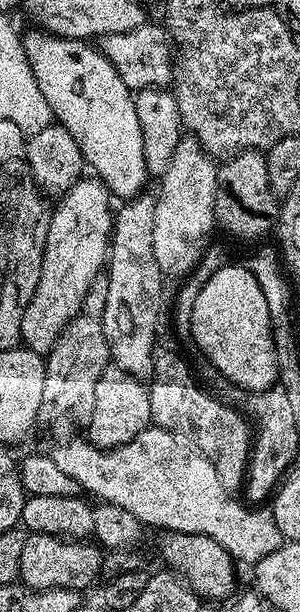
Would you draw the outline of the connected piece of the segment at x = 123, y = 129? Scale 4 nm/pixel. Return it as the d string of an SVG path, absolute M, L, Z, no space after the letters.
M30 31L22 37L22 46L26 52L28 63L32 67L32 75L36 75L36 83L44 99L48 99L48 107L53 120L68 131L72 131L72 139L82 152L83 162L92 168L97 177L115 198L129 199L143 192L142 184L148 181L146 164L144 163L144 139L140 139L140 122L136 120L136 103L134 93L125 85L116 67L97 44L89 40L78 40L72 37L55 37L52 33Z

